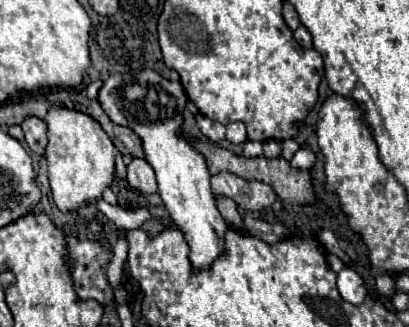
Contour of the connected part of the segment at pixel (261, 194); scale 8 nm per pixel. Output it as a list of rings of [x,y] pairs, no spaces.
[[[219,172],[211,176],[211,190],[215,198],[227,196],[235,200],[237,206],[253,212],[265,210],[277,200],[277,194],[273,192],[271,186],[257,180],[243,180],[229,172]]]

